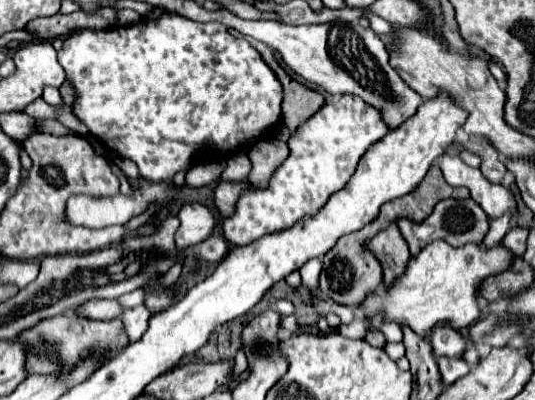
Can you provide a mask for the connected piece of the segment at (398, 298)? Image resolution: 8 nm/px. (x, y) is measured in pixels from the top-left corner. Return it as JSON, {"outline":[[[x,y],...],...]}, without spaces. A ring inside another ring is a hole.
{"outline":[[[444,240],[430,242],[418,256],[412,256],[406,272],[382,294],[368,294],[362,302],[366,316],[384,310],[388,320],[408,324],[416,334],[426,336],[434,324],[448,322],[454,328],[468,328],[480,318],[480,286],[486,278],[504,272],[512,262],[514,254],[504,246],[482,248],[482,244],[466,244],[454,248]]]}

